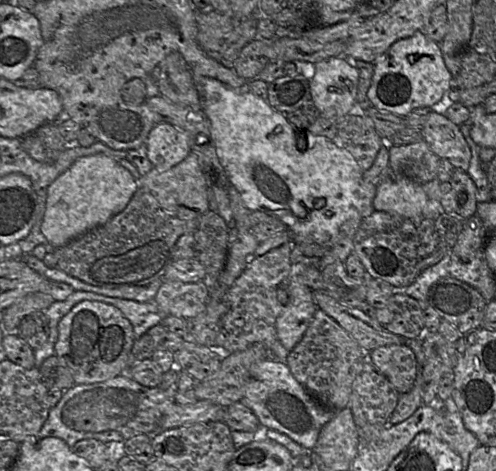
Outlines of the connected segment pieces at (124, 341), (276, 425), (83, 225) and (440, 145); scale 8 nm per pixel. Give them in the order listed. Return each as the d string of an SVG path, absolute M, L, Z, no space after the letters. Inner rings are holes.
M84 300L59 321L55 356L65 361L75 384L104 382L125 374L135 341L132 324L119 309L106 303Z
M262 360L252 366L240 402L252 410L260 427L281 432L307 449L315 445L322 427L334 415L294 378L286 363L277 360Z
M102 154L77 159L48 187L41 232L51 249L65 246L123 211L138 189L136 180L116 160Z
M430 111L422 127L422 140L440 158L449 160L455 169L468 170L471 150L461 129L444 114Z

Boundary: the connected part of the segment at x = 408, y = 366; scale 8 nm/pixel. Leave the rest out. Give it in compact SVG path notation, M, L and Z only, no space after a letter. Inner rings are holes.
M392 344L378 347L367 354L367 359L400 395L410 391L417 375L417 361L407 345Z

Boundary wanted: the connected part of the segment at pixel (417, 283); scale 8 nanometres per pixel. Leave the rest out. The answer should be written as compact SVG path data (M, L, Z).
M450 254L445 255L440 262L419 273L416 280L406 287L392 287L393 294L408 295L422 304L422 310L428 308L427 296L431 286L442 278L449 277Z

